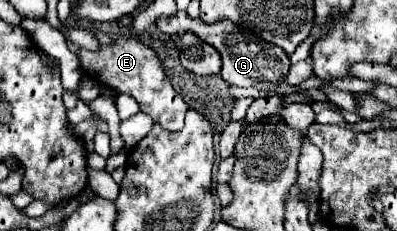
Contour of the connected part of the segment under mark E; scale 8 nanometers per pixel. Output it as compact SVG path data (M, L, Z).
M117 34L117 36L113 36L113 44L101 44L101 48L97 52L79 48L77 56L79 56L79 64L87 76L95 78L99 84L103 84L107 88L113 88L119 94L133 96L137 100L141 112L149 114L153 118L153 122L161 124L165 130L173 130L173 132L181 130L183 118L185 118L185 112L189 110L189 106L171 86L155 50L151 46L147 46L143 40L139 40L133 34Z

